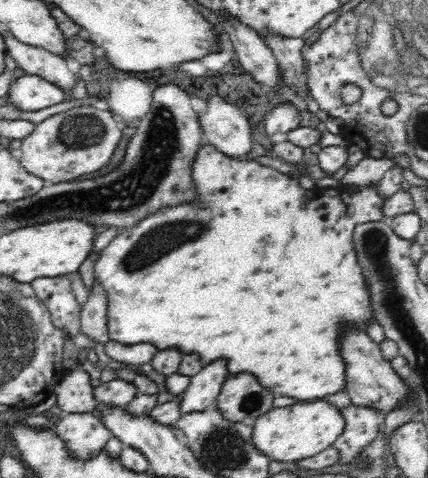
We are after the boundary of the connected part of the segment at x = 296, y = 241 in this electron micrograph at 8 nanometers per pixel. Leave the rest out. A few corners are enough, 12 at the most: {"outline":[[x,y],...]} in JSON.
{"outline":[[202,142],[96,260],[109,341],[346,392],[372,186]]}

